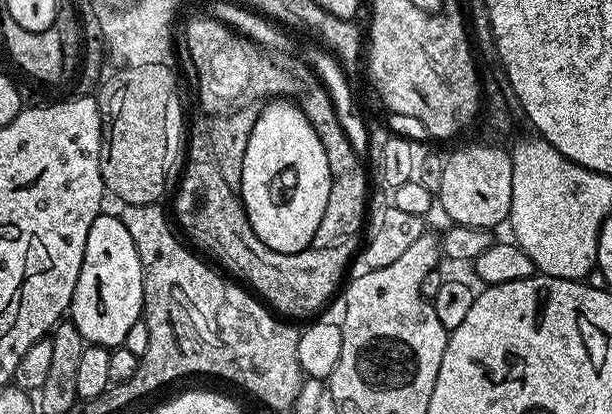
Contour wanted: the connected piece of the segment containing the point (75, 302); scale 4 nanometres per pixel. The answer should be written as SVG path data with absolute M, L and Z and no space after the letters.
M98 215L89 225L89 237L85 241L85 253L81 261L81 273L77 277L77 285L73 289L69 308L70 322L81 333L81 337L96 347L122 347L126 344L129 329L140 322L143 314L143 270L137 257L137 245L133 245L133 237L129 237L129 229L125 229L122 219Z

